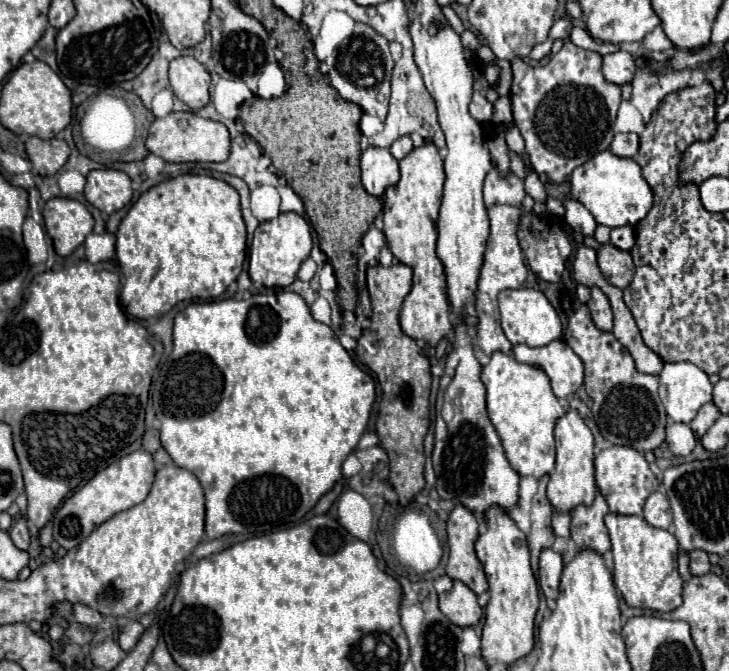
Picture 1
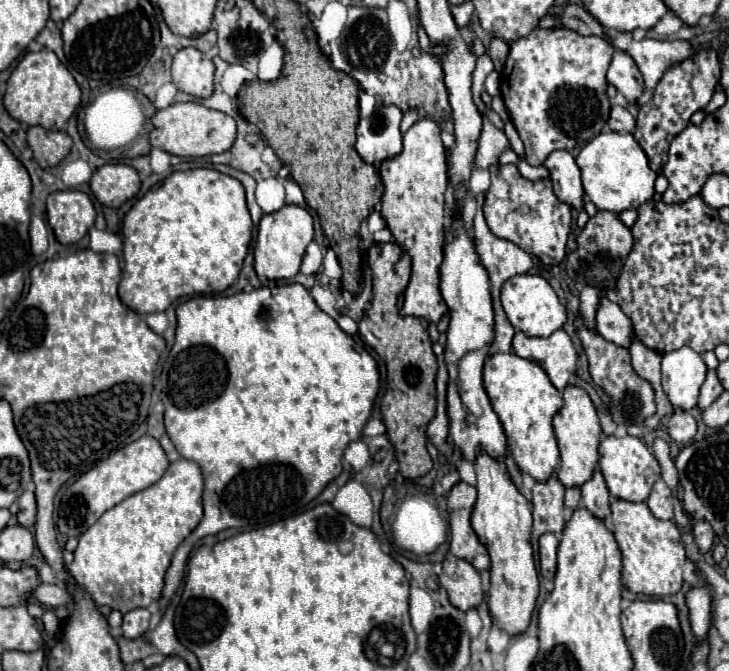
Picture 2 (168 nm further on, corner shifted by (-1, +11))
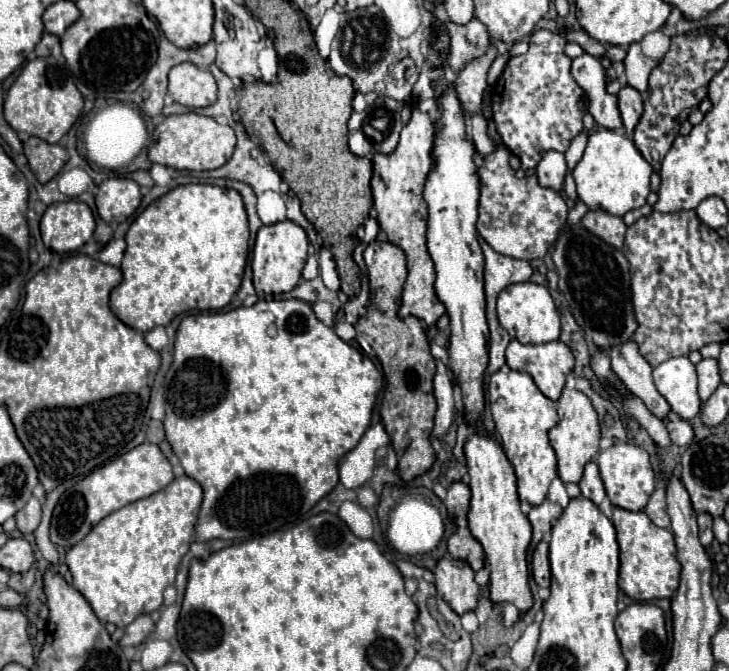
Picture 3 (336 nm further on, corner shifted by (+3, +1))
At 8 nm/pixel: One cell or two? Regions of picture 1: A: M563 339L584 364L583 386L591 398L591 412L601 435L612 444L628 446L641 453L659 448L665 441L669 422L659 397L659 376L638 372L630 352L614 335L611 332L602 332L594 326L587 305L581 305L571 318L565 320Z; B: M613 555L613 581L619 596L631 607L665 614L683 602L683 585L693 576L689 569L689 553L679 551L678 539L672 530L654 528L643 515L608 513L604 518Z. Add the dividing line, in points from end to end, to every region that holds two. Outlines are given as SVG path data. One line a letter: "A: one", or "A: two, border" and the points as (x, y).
A: one
B: two, border (679, 551), (675, 559), (677, 561), (677, 573), (684, 582)

